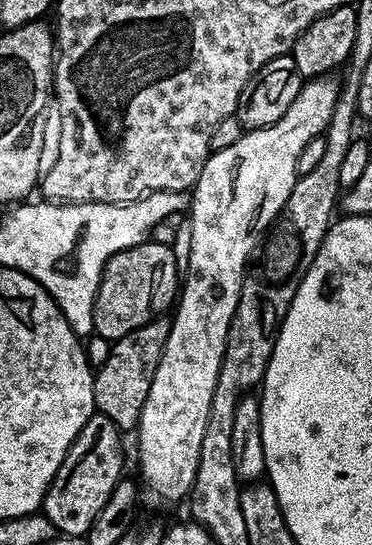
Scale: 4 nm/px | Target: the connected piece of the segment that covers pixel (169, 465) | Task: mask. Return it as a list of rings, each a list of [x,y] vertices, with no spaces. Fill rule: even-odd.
[[[322,76],[319,78],[310,78],[304,83],[299,92],[299,96],[295,96],[295,100],[291,100],[291,108],[287,108],[287,112],[283,112],[283,116],[275,124],[264,126],[258,130],[251,130],[242,133],[239,140],[235,140],[235,144],[231,144],[231,148],[223,148],[222,150],[210,153],[209,159],[203,164],[203,172],[199,172],[199,180],[197,185],[191,191],[191,254],[190,263],[187,265],[187,272],[183,277],[183,281],[179,286],[179,297],[175,302],[175,311],[177,315],[172,315],[171,332],[167,336],[167,344],[163,348],[163,356],[157,361],[155,368],[155,376],[151,380],[151,392],[147,392],[147,400],[143,404],[143,412],[141,419],[135,431],[137,437],[137,458],[141,461],[141,478],[143,490],[150,494],[157,502],[177,502],[186,497],[189,491],[193,488],[195,480],[195,472],[199,468],[199,448],[203,445],[203,432],[207,428],[207,420],[211,412],[211,396],[215,392],[215,384],[219,380],[219,372],[221,371],[221,361],[225,355],[225,341],[229,339],[229,325],[235,316],[235,308],[239,304],[239,296],[241,295],[241,281],[245,275],[245,263],[249,260],[249,253],[257,247],[257,243],[261,240],[261,235],[268,230],[274,220],[277,219],[277,213],[283,208],[283,204],[287,204],[287,196],[291,196],[291,188],[295,188],[298,180],[297,161],[299,160],[299,152],[303,152],[303,148],[307,148],[307,144],[311,144],[311,140],[322,137],[329,121],[331,114],[335,112],[335,104],[337,97],[341,91],[338,79],[333,76]]]

